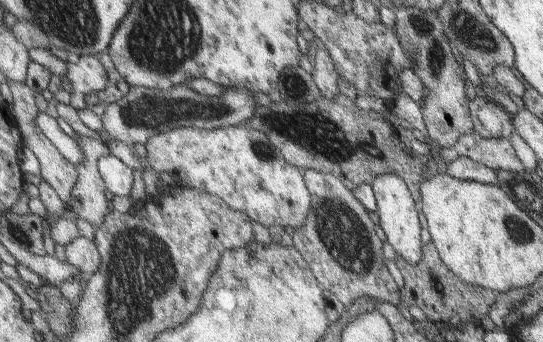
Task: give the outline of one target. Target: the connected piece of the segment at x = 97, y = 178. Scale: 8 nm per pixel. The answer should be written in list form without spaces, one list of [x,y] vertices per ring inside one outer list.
[[[78,135],[78,141],[84,159],[76,165],[79,178],[72,191],[70,214],[83,218],[97,228],[109,212],[108,186],[101,174],[99,161],[111,155],[111,150],[99,137]]]

